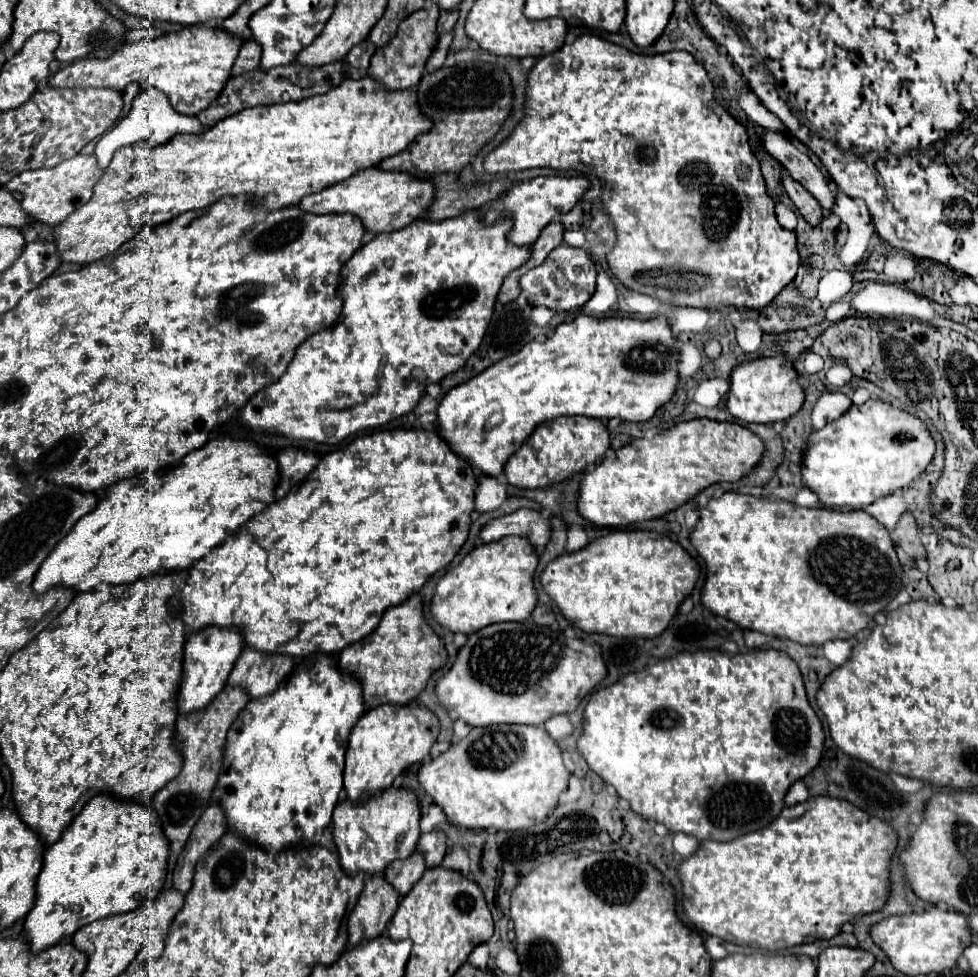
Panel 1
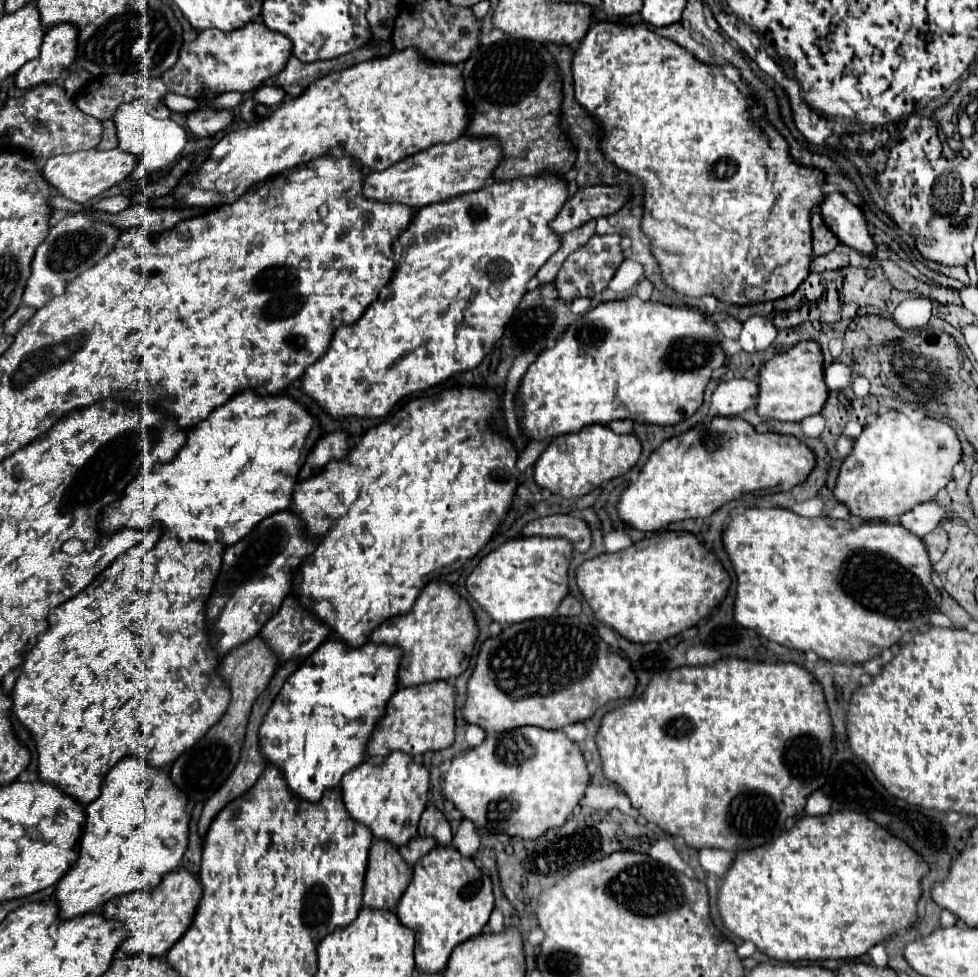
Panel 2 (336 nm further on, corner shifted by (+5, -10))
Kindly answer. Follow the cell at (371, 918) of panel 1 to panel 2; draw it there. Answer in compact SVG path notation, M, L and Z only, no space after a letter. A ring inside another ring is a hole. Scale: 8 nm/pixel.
M376 839L370 847L364 883L364 905L372 909L394 909L412 881L412 867L406 865L398 847Z

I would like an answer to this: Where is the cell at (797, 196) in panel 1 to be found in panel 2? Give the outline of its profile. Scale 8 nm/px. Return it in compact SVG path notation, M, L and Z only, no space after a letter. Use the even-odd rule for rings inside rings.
M818 209L812 211L812 235L814 235L814 241L812 241L814 243L814 255L826 255L840 243L840 239L824 225Z

